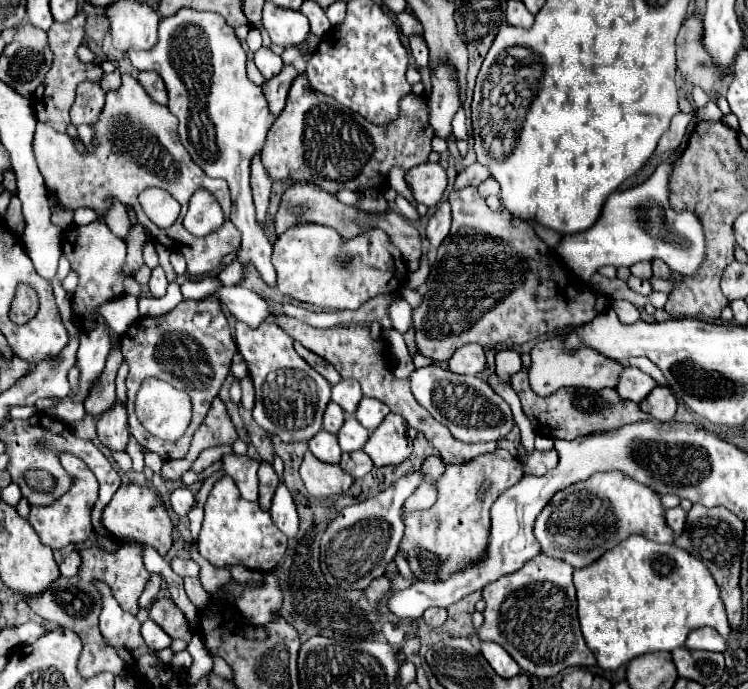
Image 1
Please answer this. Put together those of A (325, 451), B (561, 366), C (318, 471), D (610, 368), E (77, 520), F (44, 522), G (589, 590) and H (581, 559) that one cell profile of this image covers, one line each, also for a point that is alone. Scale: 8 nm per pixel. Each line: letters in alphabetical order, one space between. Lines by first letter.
A
B D
C
E F
G
H

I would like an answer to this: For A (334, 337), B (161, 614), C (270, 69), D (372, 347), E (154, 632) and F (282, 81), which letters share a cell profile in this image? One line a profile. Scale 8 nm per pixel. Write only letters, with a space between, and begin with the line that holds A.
A D
B
C
E
F

